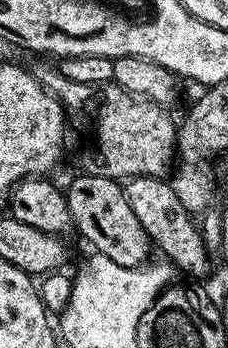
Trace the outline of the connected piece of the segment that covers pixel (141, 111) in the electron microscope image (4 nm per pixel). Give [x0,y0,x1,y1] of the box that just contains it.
[32,66,178,180]

